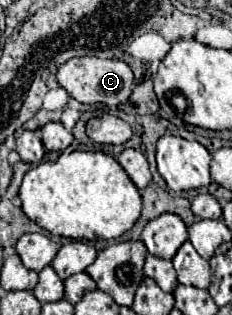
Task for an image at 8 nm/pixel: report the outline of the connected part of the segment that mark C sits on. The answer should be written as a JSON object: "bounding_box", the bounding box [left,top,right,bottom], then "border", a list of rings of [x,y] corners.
{"bounding_box":[57,56,135,106],"border":[[[83,56],[83,58],[71,58],[65,62],[57,72],[57,82],[63,86],[75,100],[81,104],[107,104],[107,106],[119,106],[123,104],[135,86],[131,68],[117,58],[103,60],[97,56]]]}

